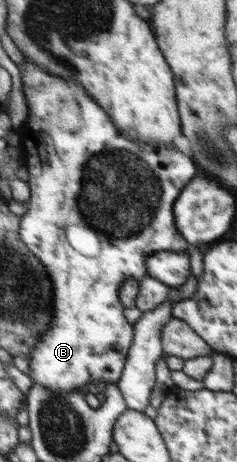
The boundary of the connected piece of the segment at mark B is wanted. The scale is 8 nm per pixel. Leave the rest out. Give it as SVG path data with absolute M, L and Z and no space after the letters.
M25 57L25 70L20 69L23 89L27 107L29 109L28 118L20 127L21 145L24 148L24 158L27 170L29 171L29 180L27 184L31 189L28 212L21 217L19 227L20 239L24 241L26 247L36 259L42 262L44 269L48 271L50 277L51 292L53 293L52 311L53 317L49 328L41 335L41 339L36 342L30 355L30 380L36 387L50 389L54 393L68 393L68 391L80 391L87 388L92 383L117 383L120 380L122 370L127 360L128 350L133 340L133 325L128 323L124 317L124 307L120 302L119 292L122 283L128 279L136 279L140 282L148 276L146 272L147 259L157 252L186 252L190 245L184 241L184 237L177 230L175 215L173 212L174 202L180 195L184 186L196 175L196 165L192 163L193 159L186 156L175 145L171 147L154 147L155 143L134 143L126 139L119 133L117 127L111 122L106 111L100 104L96 105L78 83L66 81L61 77L56 77L50 71L44 71L43 67L36 65L31 59Z

